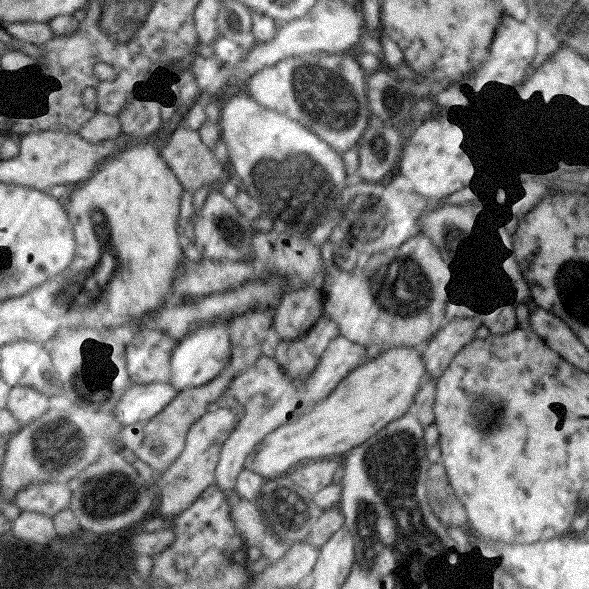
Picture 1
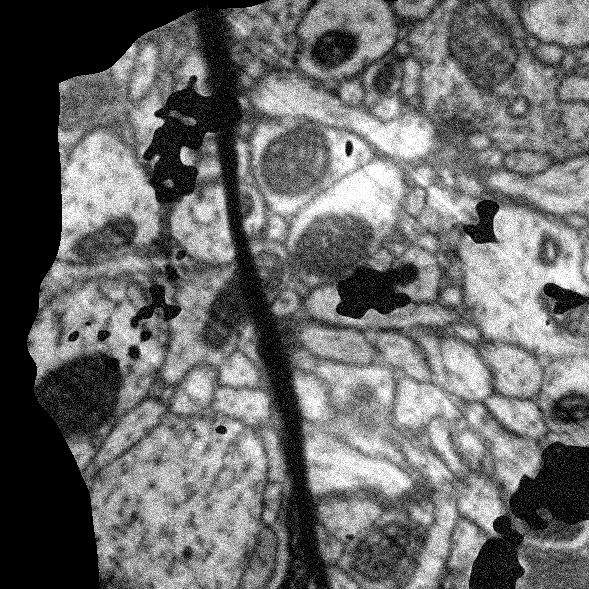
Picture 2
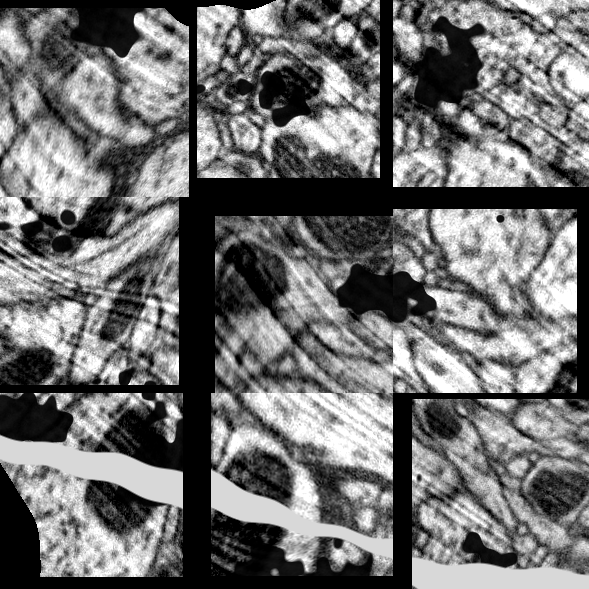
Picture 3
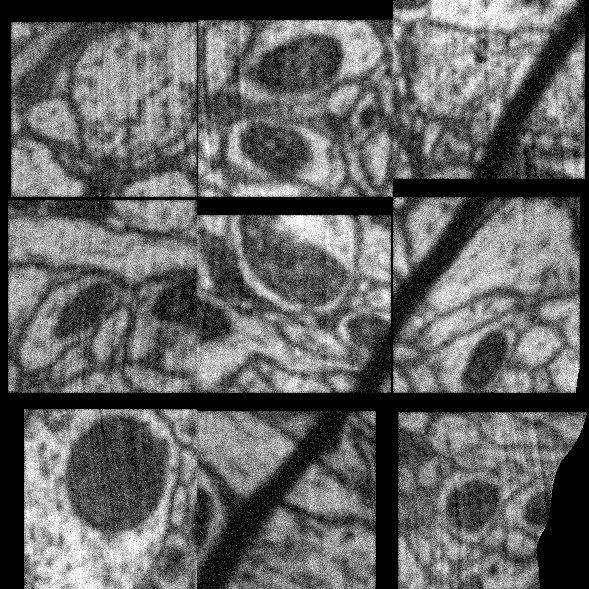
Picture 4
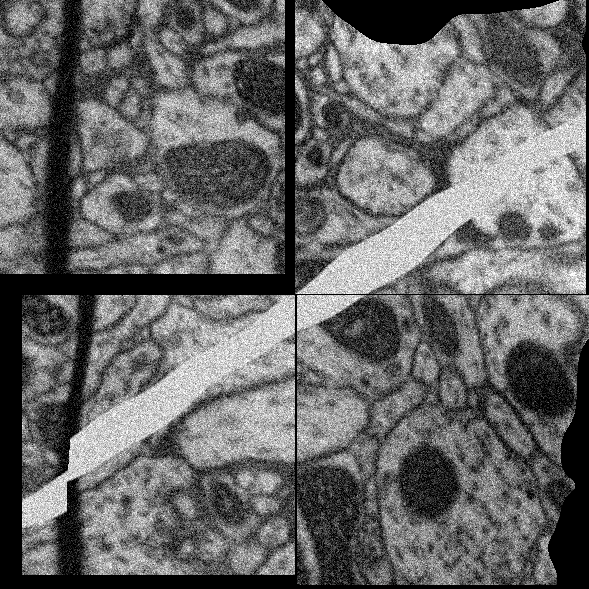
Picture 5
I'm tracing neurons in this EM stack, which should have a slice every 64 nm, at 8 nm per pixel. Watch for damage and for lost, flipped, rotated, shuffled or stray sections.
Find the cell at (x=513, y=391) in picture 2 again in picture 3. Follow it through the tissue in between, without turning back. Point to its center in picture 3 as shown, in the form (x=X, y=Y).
(x=496, y=380)

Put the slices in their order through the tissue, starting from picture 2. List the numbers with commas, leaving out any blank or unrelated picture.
2, 1, 5, 3, 4

